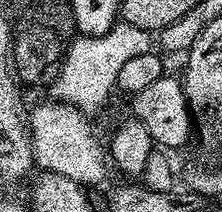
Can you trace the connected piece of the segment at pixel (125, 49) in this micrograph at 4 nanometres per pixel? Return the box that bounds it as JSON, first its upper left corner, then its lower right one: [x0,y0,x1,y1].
[53,23,153,115]

